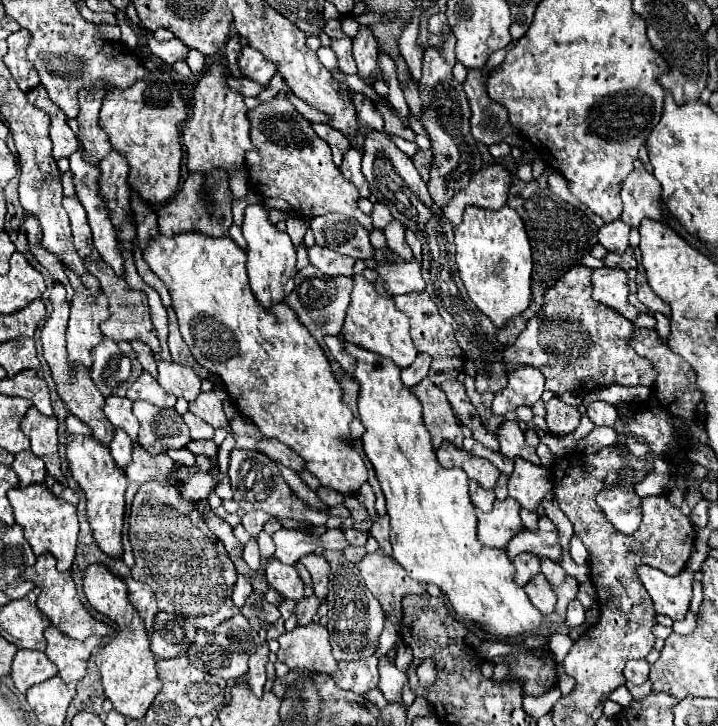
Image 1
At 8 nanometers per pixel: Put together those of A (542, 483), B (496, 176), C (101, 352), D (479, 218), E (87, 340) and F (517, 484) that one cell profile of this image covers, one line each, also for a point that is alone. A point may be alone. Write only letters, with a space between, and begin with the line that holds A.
A F
B
C
D
E

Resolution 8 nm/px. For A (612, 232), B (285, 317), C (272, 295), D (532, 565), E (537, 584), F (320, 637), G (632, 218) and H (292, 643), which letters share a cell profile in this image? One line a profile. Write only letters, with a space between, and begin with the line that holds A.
A
B
C
D
E
F H
G

